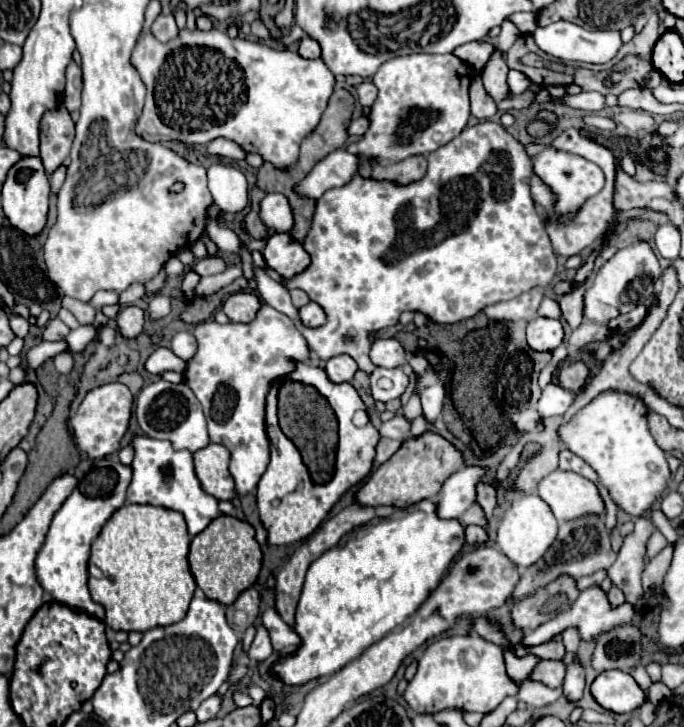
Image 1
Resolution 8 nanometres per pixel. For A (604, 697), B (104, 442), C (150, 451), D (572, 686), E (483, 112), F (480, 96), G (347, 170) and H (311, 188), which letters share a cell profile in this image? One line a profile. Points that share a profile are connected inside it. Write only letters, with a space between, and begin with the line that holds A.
A
B
C
D
E F
G H

